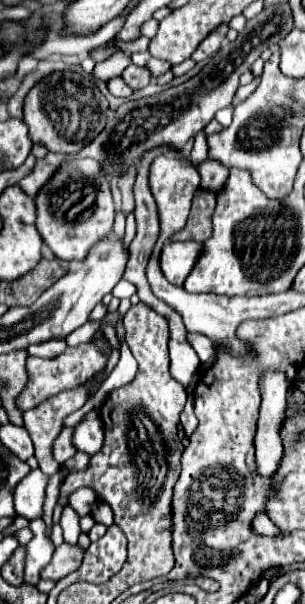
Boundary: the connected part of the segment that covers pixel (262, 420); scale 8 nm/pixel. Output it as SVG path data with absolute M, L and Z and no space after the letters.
M263 373L261 377L263 389L263 403L259 411L257 435L255 435L255 449L257 449L257 463L261 475L273 475L281 455L281 423L285 421L285 407L287 407L287 379L283 373Z

